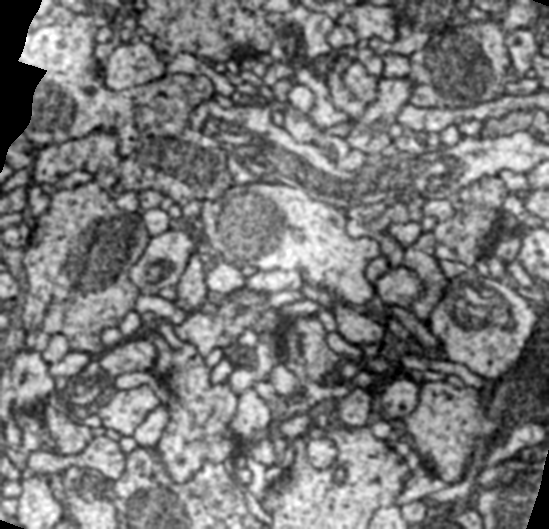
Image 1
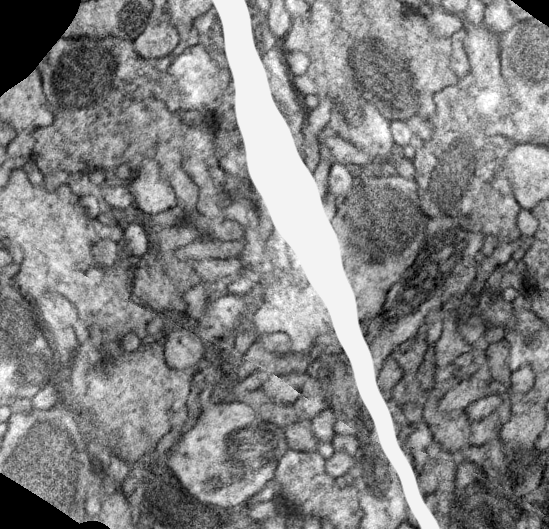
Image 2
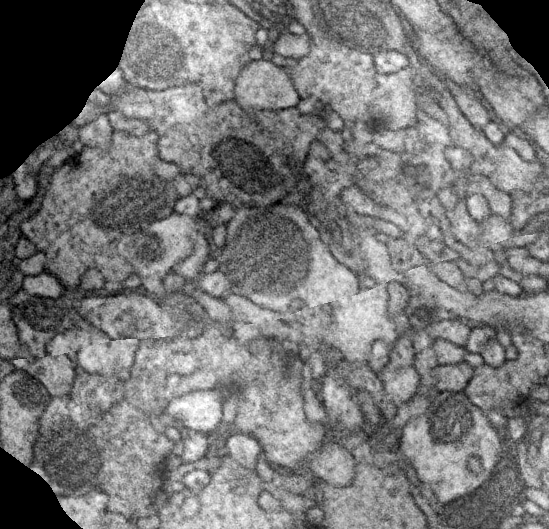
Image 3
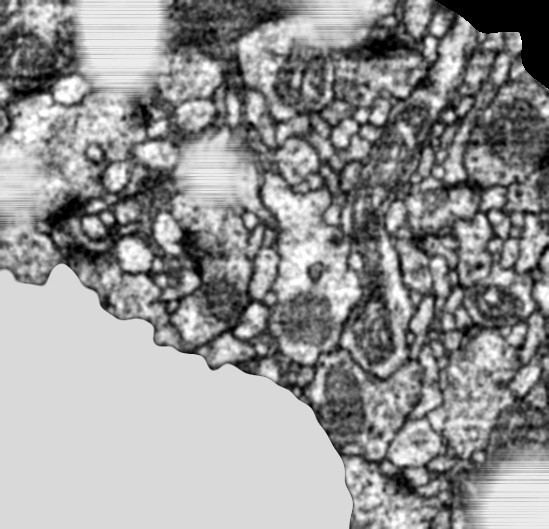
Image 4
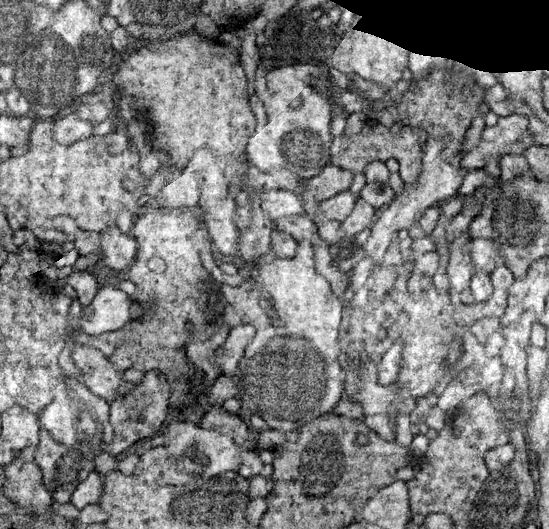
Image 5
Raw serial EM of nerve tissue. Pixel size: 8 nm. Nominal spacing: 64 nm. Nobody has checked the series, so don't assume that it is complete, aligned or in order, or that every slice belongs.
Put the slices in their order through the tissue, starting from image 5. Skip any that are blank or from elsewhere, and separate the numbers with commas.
5, 3, 2, 1, 4

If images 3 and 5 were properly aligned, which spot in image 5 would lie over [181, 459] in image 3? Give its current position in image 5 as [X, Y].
[65, 282]

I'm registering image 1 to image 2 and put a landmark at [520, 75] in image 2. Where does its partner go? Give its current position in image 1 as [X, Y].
[73, 119]

